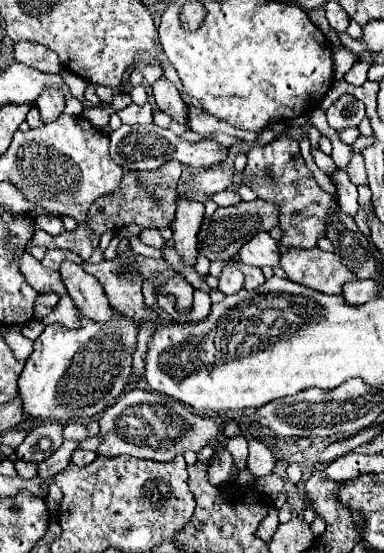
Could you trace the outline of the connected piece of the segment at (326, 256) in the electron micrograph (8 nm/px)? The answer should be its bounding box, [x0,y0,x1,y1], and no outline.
[280,249,358,295]

